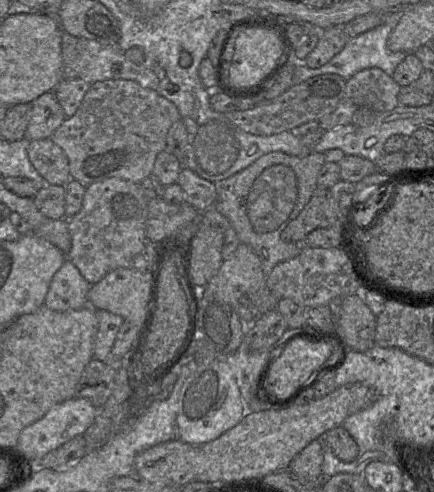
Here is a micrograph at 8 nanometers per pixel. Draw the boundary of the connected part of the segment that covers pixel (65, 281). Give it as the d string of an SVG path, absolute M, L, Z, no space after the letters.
M68 259L54 274L44 305L54 311L66 311L88 306L91 284Z

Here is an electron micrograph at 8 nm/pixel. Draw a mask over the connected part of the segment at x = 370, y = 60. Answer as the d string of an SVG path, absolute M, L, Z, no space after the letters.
M387 16L387 20L354 38L349 38L344 48L335 55L328 63L320 68L309 68L305 64L305 60L296 61L294 63L294 73L292 78L292 85L304 82L312 77L323 74L336 74L347 80L356 73L371 68L377 68L385 72L387 75L392 76L396 67L405 59L406 53L392 52L387 48L387 40L396 26L397 16Z

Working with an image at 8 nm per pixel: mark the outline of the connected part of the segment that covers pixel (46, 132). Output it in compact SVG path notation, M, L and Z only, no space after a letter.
M48 91L30 103L30 117L25 132L27 141L50 138L66 119L53 91Z

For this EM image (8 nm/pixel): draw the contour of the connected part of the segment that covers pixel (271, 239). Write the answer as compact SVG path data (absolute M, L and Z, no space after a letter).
M270 152L215 184L217 199L212 207L229 220L239 241L256 253L265 276L276 264L300 253L300 244L284 242L280 235L288 223L300 214L317 189L318 174L326 163L324 154L311 152L305 157L297 157L283 152Z

